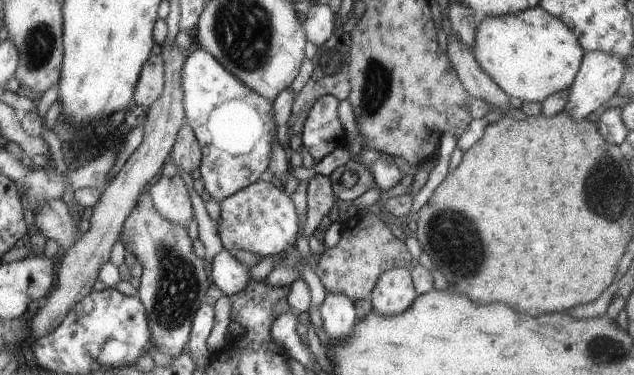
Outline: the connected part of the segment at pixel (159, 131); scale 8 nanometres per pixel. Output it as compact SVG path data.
M174 41L169 45L162 43L160 57L163 63L164 83L160 95L146 109L143 121L143 138L139 146L130 154L114 177L100 190L98 201L91 208L89 227L85 233L61 252L58 258L59 275L56 276L56 289L40 304L32 321L32 339L52 333L54 328L65 318L72 306L92 290L97 279L98 268L109 260L110 250L119 237L120 229L128 211L136 205L138 195L160 174L170 149L174 143L178 129L185 123L183 113L182 87L180 87L180 71L184 67L186 57Z

